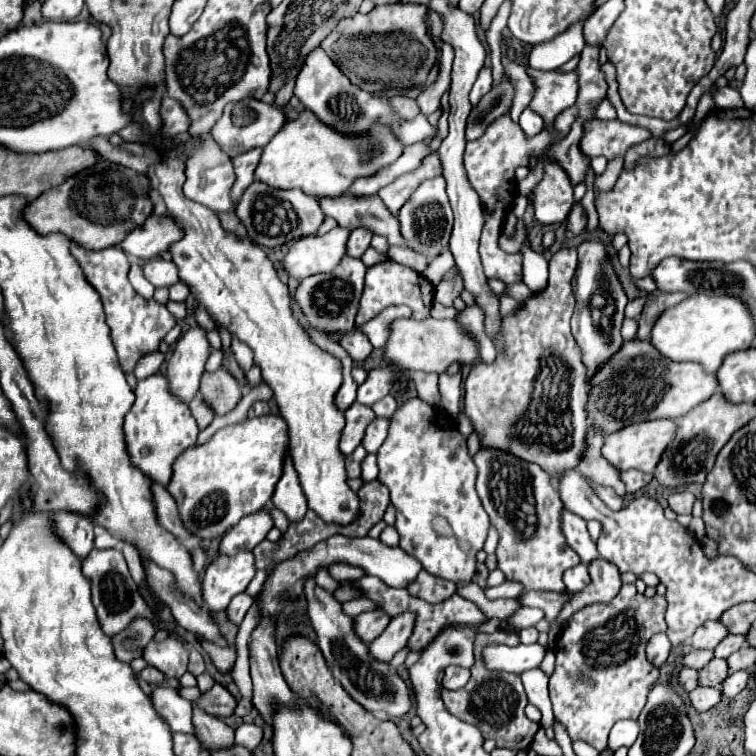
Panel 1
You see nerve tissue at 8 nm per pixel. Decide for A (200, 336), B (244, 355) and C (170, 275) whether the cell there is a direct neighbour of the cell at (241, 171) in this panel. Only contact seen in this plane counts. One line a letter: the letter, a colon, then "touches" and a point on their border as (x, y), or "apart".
A: apart
B: apart
C: apart

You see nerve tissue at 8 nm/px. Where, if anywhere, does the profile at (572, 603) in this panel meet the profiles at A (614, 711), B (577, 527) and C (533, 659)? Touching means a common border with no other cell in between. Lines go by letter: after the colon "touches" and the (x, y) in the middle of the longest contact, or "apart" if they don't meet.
A: touches (592, 603)
B: touches (592, 559)
C: apart

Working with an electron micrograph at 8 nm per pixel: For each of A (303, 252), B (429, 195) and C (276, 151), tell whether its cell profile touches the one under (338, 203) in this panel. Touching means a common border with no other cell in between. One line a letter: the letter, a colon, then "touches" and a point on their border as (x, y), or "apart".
A: touches (344, 227)
B: touches (399, 230)
C: touches (331, 196)

